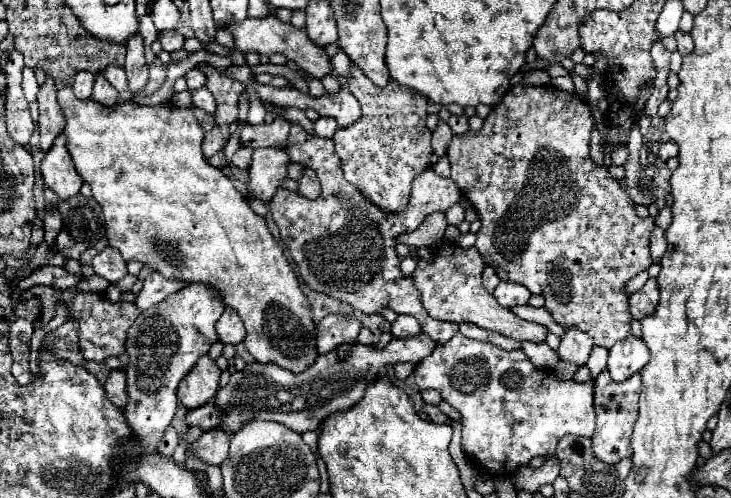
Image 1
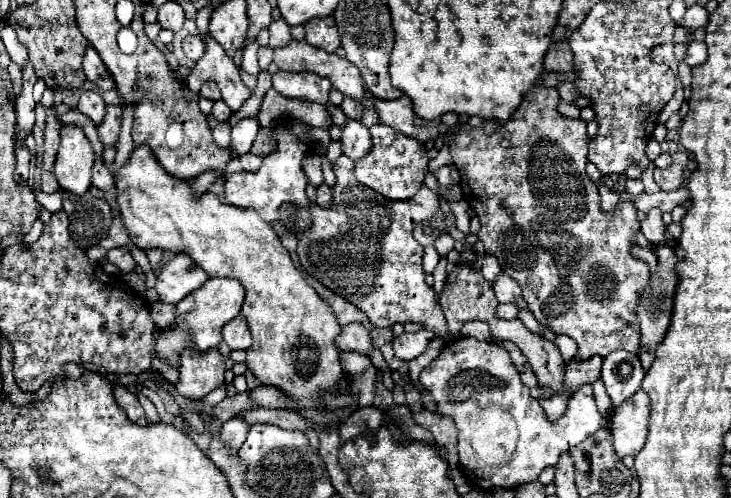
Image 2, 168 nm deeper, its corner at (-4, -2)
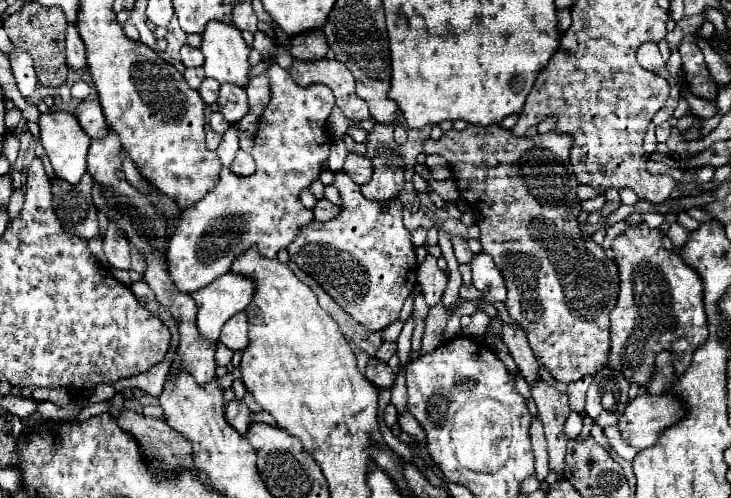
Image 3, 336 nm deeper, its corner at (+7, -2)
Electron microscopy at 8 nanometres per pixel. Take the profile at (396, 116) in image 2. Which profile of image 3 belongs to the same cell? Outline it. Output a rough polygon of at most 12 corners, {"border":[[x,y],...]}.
{"border":[[567,134],[427,140],[557,382],[609,360],[617,264]]}

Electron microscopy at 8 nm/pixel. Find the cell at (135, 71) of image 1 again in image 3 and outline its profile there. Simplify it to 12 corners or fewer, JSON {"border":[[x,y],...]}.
{"border":[[109,222],[103,238],[107,262],[129,270],[129,240]]}

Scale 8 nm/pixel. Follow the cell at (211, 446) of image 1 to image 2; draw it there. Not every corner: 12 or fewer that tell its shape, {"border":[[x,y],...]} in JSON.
{"border":[[240,418],[222,424],[220,440],[232,450],[244,444],[248,424]]}

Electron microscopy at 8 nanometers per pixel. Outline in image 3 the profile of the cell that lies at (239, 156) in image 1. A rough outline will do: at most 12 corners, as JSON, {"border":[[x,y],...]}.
{"border":[[239,150],[231,172],[251,176],[255,162],[249,152]]}

